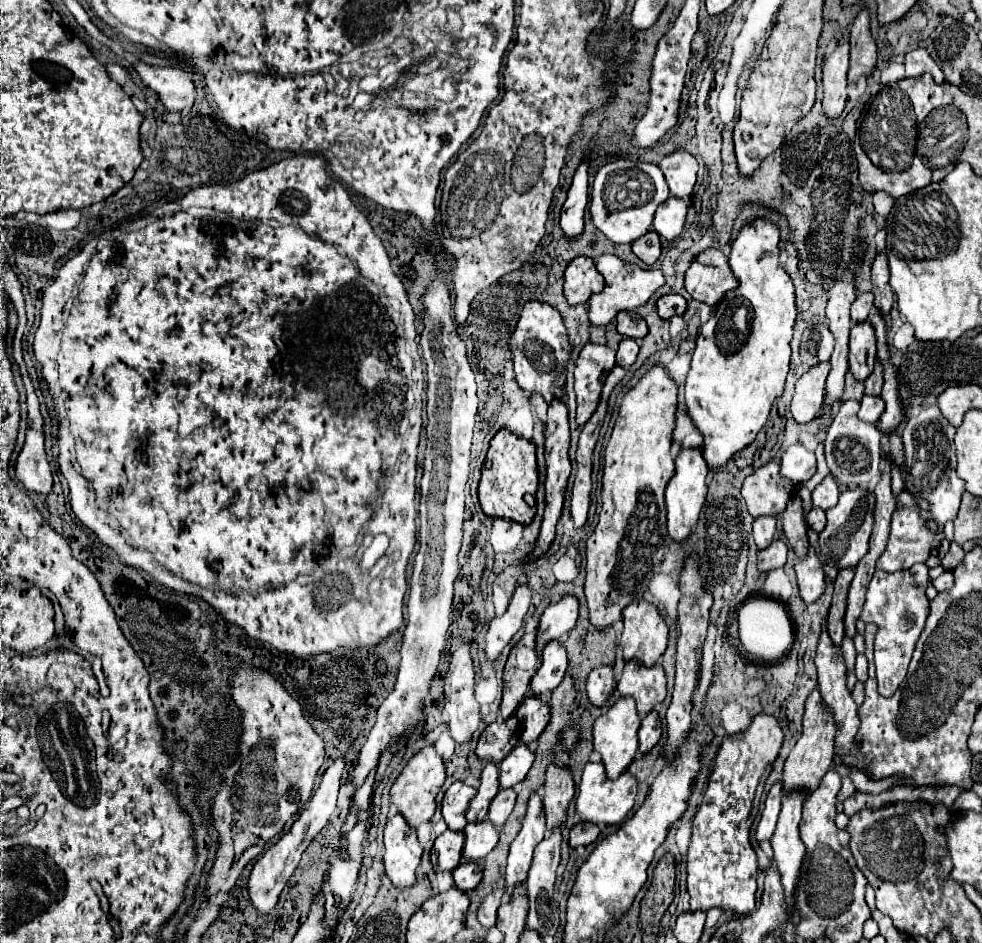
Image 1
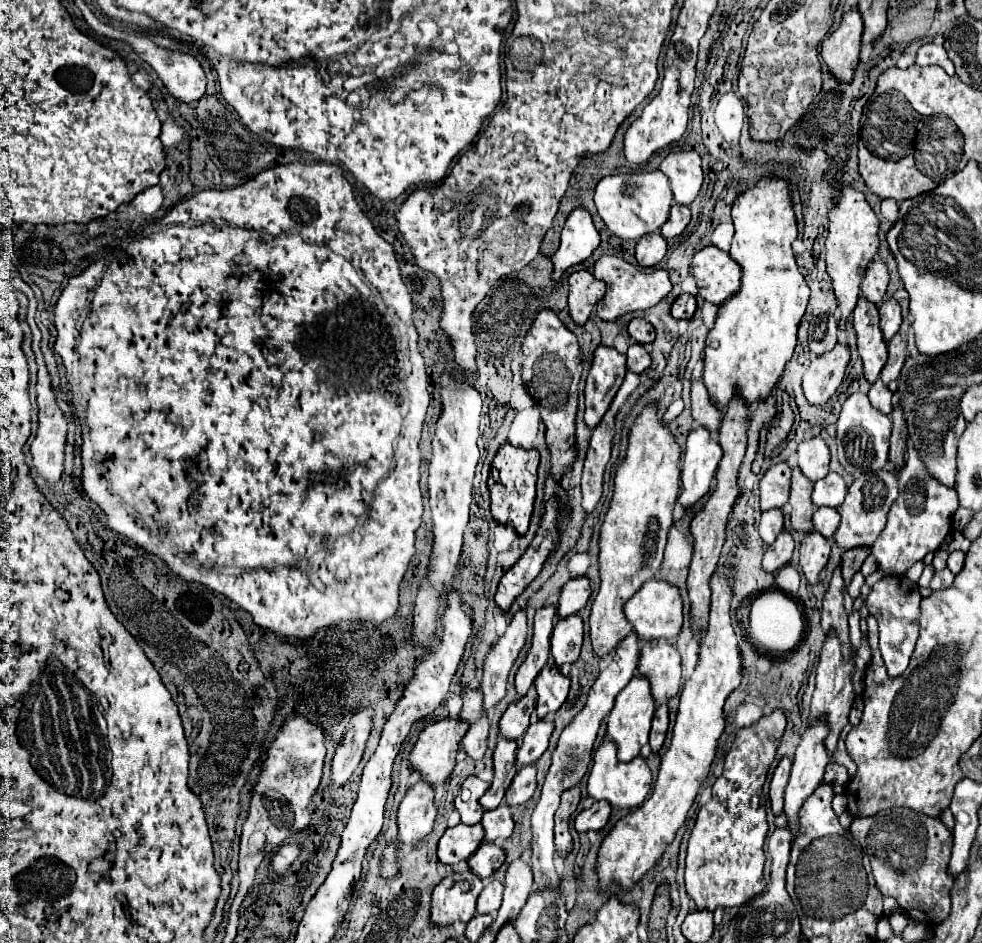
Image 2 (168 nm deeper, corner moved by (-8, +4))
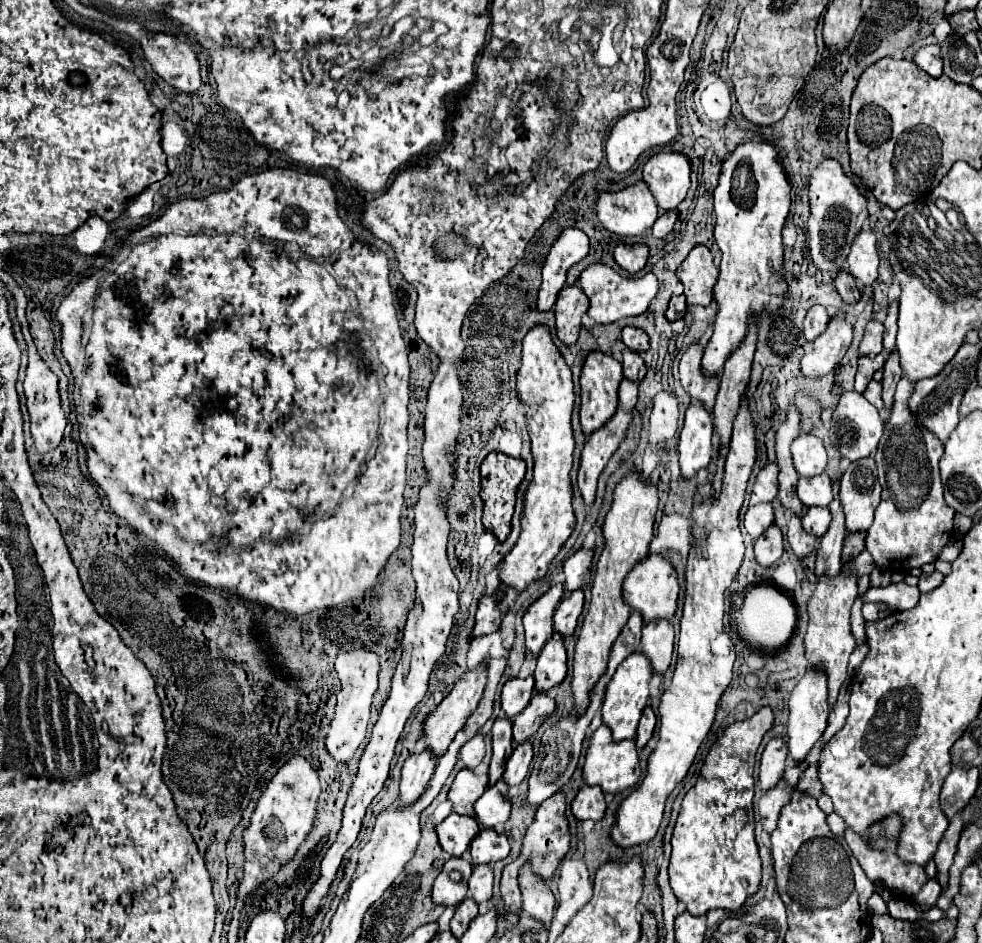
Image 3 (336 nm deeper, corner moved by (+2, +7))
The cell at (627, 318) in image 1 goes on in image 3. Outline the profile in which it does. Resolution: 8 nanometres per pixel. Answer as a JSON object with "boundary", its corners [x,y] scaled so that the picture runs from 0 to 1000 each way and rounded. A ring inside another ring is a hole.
{"boundary":[[[637,346],[633,350],[633,363],[646,371],[646,373],[656,373],[660,371],[660,358],[658,358],[658,352],[656,350],[650,350],[646,346]]]}

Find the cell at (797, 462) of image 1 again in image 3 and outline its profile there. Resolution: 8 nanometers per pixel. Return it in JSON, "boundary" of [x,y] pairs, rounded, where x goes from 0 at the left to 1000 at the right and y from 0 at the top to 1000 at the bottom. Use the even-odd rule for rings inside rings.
{"boundary":[[[815,460],[809,469],[807,469],[807,486],[809,486],[809,494],[811,501],[815,505],[831,505],[839,501],[841,494],[841,477],[835,464],[827,462],[827,460]]]}

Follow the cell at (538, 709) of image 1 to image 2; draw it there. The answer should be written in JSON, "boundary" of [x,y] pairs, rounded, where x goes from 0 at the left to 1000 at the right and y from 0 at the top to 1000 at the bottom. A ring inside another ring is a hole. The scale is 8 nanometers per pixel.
{"boundary":[[[556,705],[546,718],[544,729],[548,733],[546,756],[548,760],[556,760],[556,756],[568,754],[570,748],[576,743],[580,731],[580,718],[574,716],[568,707]]]}

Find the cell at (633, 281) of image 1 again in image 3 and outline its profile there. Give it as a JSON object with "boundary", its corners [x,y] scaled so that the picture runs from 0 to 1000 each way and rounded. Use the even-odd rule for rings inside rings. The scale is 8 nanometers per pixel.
{"boundary":[[[601,280],[591,291],[591,303],[595,312],[601,316],[599,335],[609,344],[621,344],[637,335],[650,335],[660,327],[664,316],[670,312],[670,297],[664,288],[660,288],[654,295],[635,295],[617,280]]]}

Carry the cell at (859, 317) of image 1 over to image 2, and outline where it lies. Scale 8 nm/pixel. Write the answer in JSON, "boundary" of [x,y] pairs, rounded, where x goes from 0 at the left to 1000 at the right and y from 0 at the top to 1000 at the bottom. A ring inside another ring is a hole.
{"boundary":[[[890,273],[880,285],[880,296],[878,296],[880,315],[884,315],[884,319],[888,321],[894,321],[902,313],[904,298],[906,298],[906,292],[904,292],[902,279],[896,273]]]}

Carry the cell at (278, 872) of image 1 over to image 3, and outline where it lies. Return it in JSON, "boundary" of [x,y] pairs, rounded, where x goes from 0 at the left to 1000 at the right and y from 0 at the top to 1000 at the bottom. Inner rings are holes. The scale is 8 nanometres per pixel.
{"boundary":[[[358,689],[358,691],[346,691],[342,698],[342,710],[348,723],[348,732],[344,734],[344,747],[340,764],[336,766],[336,774],[332,780],[332,795],[340,804],[340,808],[354,808],[367,789],[373,783],[373,770],[377,761],[377,749],[379,738],[385,730],[385,698],[383,694],[375,689]]]}

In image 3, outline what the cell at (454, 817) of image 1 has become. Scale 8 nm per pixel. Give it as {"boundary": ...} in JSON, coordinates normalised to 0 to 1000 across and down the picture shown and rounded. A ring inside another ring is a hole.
{"boundary":[[[468,817],[456,840],[456,848],[464,863],[483,865],[483,850],[493,842],[497,834],[497,823],[485,823],[481,817]]]}

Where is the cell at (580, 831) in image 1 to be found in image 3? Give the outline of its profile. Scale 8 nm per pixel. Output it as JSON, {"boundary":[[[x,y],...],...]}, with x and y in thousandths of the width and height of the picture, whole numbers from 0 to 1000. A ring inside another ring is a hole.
{"boundary":[[[595,834],[585,850],[582,850],[582,863],[587,870],[613,870],[617,859],[617,850],[615,850],[615,842],[613,838],[609,838],[609,834]]]}

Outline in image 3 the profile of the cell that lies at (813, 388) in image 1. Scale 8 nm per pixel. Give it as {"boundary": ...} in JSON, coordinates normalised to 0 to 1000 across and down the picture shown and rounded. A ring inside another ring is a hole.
{"boundary":[[[853,331],[843,341],[841,352],[833,356],[825,365],[825,371],[819,375],[815,384],[817,399],[831,403],[847,394],[862,375],[866,363],[868,363],[868,346],[862,341],[859,333]]]}

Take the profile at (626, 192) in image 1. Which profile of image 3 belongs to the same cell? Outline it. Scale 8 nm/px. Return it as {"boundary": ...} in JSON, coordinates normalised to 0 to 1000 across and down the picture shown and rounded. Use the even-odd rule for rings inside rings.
{"boundary":[[[654,191],[629,204],[613,204],[605,223],[613,240],[629,250],[650,250],[670,231],[670,216]]]}

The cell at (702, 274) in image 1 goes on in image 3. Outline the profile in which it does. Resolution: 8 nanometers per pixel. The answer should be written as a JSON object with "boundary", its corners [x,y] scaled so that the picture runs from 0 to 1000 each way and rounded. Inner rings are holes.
{"boundary":[[[709,259],[699,276],[688,286],[692,299],[697,301],[697,314],[701,322],[721,324],[725,320],[725,308],[731,297],[731,282],[727,280],[725,267],[717,259]]]}

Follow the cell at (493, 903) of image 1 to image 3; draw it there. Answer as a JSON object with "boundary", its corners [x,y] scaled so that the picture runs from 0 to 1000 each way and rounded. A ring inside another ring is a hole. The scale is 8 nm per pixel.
{"boundary":[[[497,916],[483,918],[483,925],[479,929],[477,952],[481,952],[485,959],[499,957],[499,952],[501,952],[501,923]]]}

